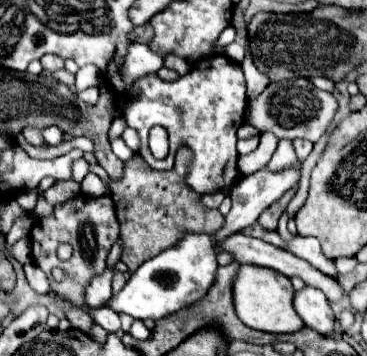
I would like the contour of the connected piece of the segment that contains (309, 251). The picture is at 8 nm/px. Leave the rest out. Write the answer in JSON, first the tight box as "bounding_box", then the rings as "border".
{"bounding_box":[278,213,338,279],"border":[[[284,213],[284,215],[280,217],[278,231],[280,231],[280,235],[284,237],[284,241],[286,241],[286,245],[288,245],[288,251],[294,253],[296,257],[308,261],[312,267],[316,267],[316,269],[322,271],[324,275],[328,275],[328,277],[332,277],[332,279],[338,279],[336,265],[334,265],[334,261],[330,261],[328,257],[324,257],[318,239],[304,239],[304,237],[294,237],[294,235],[290,235],[288,229],[286,229],[286,221],[288,221],[288,217],[286,217],[286,213]]]}

